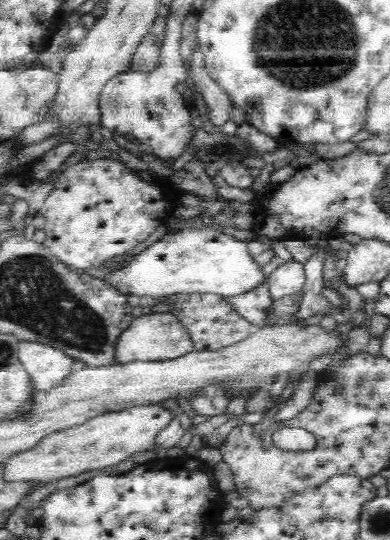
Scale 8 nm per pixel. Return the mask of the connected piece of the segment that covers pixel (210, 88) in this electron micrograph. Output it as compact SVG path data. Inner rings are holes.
M197 45L192 53L191 68L188 76L190 76L198 90L202 93L202 98L206 102L206 109L209 111L209 120L220 129L230 120L230 111L232 111L232 102L229 101L228 95L220 88L220 85L213 81L208 72L204 71L202 64L202 50Z

